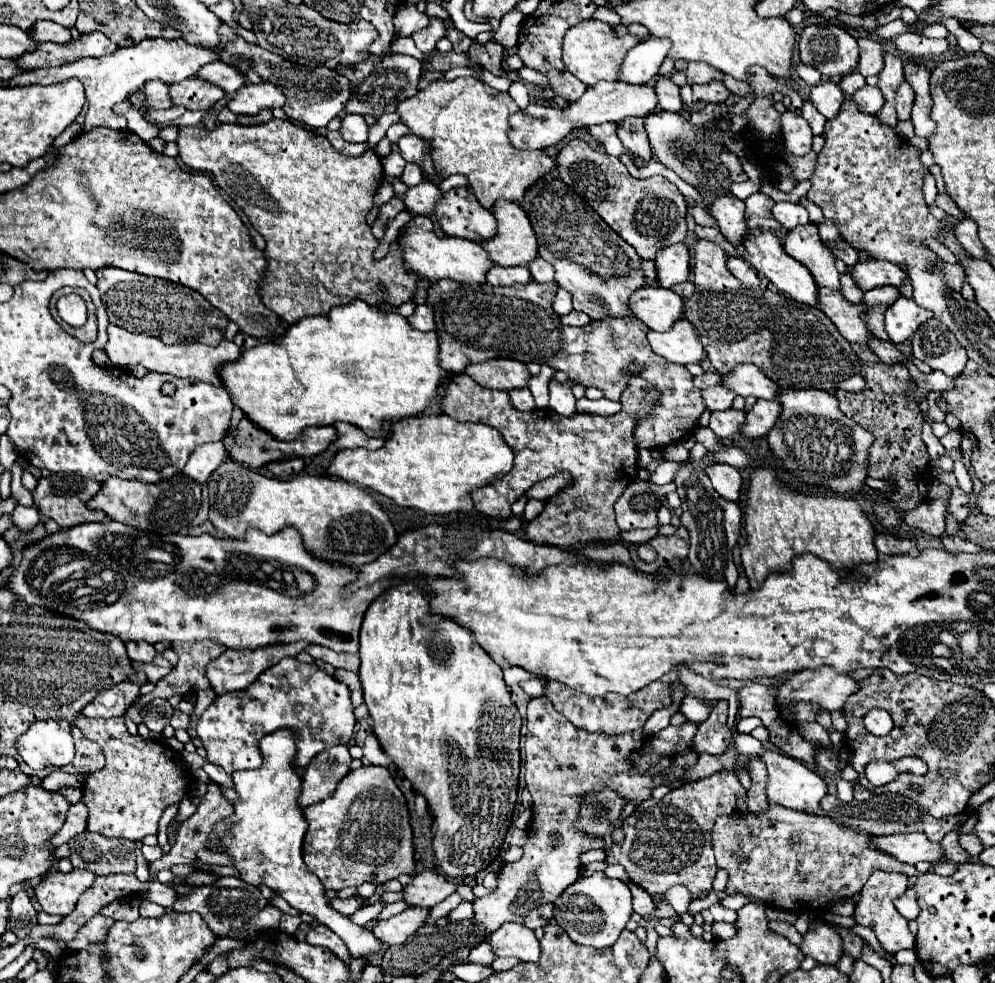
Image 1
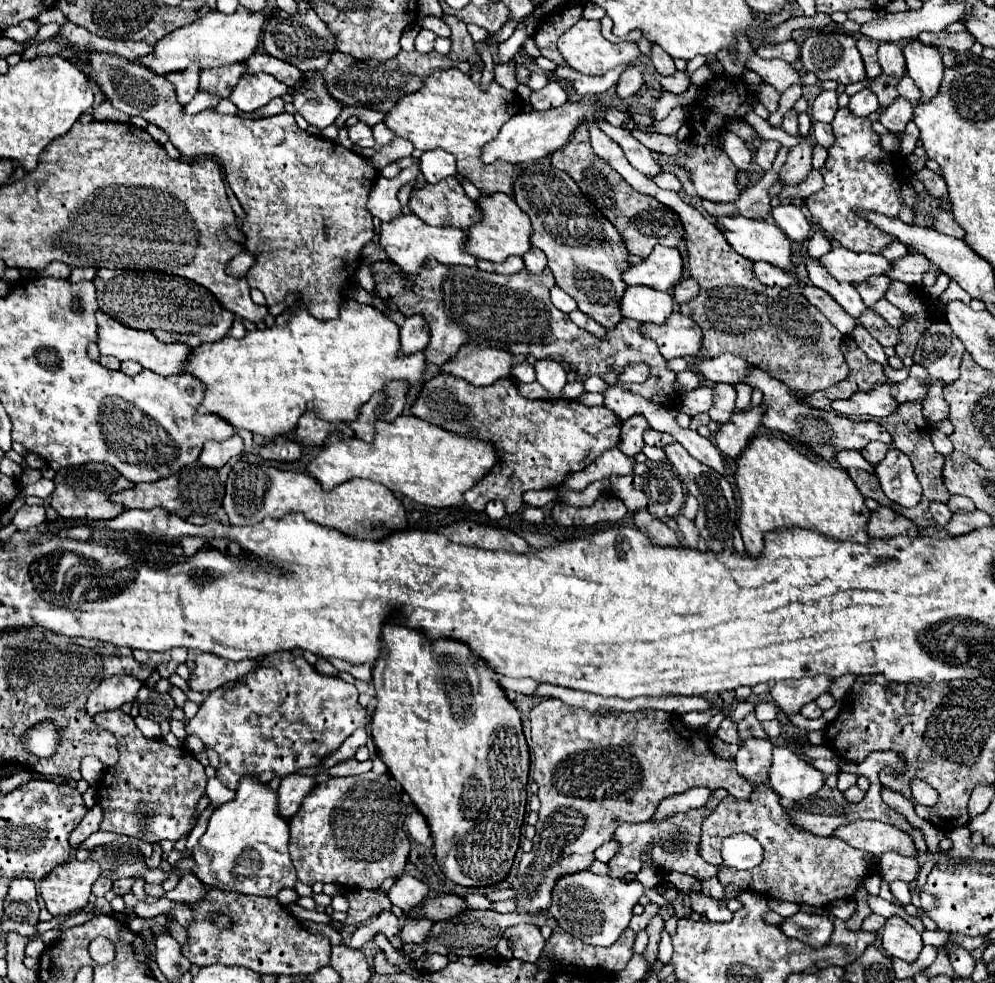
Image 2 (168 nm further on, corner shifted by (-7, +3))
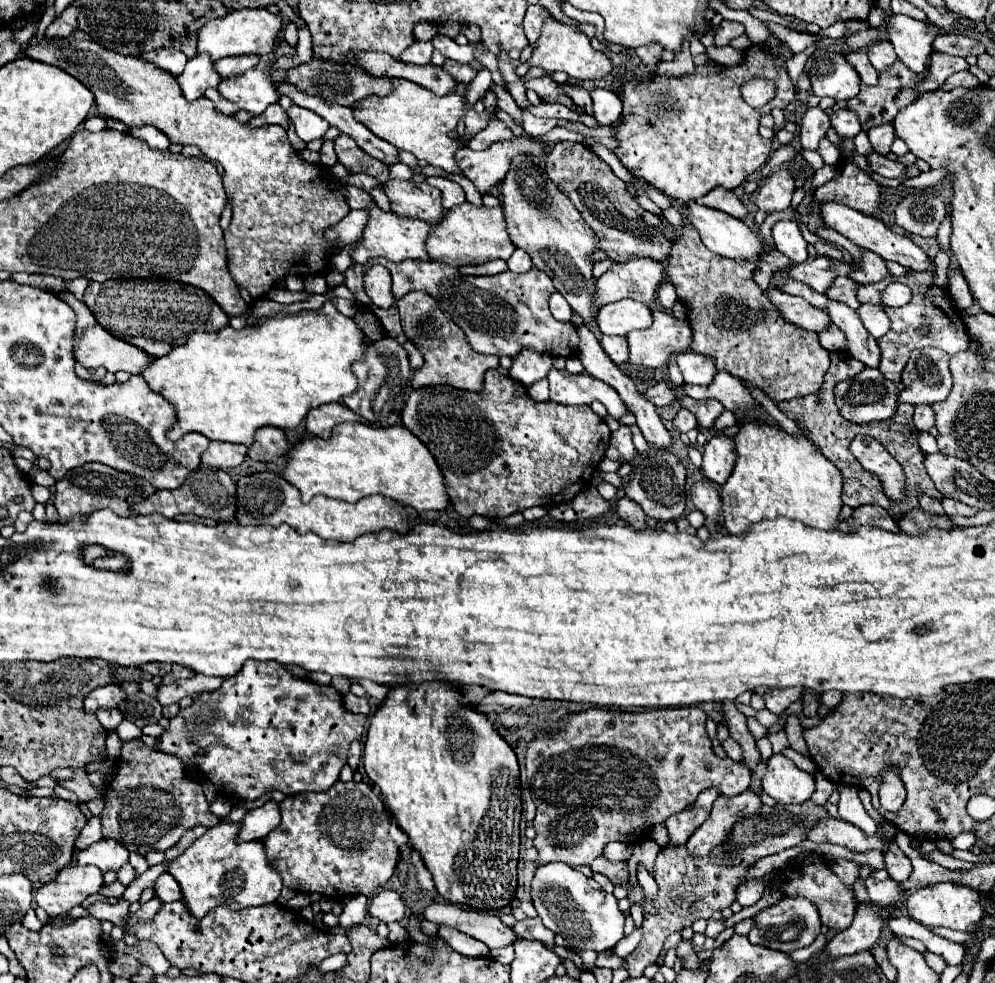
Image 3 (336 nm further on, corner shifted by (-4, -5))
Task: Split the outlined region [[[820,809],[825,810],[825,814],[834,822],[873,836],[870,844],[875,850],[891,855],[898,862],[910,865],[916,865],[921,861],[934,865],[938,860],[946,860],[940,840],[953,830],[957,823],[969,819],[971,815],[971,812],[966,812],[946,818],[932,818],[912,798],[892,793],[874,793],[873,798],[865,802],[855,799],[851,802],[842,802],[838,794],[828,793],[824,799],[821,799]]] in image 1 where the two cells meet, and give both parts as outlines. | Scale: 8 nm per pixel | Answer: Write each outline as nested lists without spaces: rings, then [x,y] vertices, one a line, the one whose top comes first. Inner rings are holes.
[[[828,793],[824,799],[821,799],[820,809],[825,810],[828,818],[834,822],[855,829],[863,834],[871,836],[885,836],[892,834],[903,834],[912,832],[922,832],[931,842],[940,843],[949,831],[953,830],[957,823],[970,818],[971,812],[961,815],[949,816],[946,818],[932,818],[917,805],[912,798],[898,794],[874,793],[873,798],[865,802],[851,800],[851,802],[842,802],[838,794]]]
[[[922,832],[873,836],[870,844],[903,864],[916,865],[925,861],[934,865],[938,860],[946,860],[942,844],[931,842]]]

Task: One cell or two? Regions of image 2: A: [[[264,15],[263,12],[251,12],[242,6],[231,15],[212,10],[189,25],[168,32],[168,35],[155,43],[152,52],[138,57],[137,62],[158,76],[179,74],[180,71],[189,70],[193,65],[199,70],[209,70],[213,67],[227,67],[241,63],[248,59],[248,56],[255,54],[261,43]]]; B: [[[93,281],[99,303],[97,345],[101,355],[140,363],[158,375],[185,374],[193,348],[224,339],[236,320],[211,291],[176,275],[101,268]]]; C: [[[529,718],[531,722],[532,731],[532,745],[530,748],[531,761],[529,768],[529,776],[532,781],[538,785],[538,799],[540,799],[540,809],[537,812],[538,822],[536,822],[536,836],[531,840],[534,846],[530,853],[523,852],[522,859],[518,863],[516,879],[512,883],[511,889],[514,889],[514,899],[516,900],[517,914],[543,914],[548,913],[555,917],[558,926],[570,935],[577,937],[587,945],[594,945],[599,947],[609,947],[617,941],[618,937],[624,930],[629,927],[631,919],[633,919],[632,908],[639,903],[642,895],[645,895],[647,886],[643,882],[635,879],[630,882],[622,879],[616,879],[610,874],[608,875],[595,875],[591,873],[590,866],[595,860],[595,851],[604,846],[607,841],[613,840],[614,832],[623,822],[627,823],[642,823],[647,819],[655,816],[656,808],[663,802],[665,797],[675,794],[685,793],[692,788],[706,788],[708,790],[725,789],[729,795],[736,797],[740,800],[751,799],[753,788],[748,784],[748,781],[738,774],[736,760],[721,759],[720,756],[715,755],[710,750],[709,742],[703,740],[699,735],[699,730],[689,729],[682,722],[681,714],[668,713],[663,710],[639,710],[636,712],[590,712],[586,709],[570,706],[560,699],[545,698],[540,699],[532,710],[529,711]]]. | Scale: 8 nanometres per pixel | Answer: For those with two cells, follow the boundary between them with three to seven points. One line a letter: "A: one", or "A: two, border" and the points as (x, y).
A: one
B: two, border (99, 310), (127, 326), (149, 330), (164, 342), (185, 342), (193, 347)
C: two, border (588, 870), (565, 874), (555, 883), (548, 912)

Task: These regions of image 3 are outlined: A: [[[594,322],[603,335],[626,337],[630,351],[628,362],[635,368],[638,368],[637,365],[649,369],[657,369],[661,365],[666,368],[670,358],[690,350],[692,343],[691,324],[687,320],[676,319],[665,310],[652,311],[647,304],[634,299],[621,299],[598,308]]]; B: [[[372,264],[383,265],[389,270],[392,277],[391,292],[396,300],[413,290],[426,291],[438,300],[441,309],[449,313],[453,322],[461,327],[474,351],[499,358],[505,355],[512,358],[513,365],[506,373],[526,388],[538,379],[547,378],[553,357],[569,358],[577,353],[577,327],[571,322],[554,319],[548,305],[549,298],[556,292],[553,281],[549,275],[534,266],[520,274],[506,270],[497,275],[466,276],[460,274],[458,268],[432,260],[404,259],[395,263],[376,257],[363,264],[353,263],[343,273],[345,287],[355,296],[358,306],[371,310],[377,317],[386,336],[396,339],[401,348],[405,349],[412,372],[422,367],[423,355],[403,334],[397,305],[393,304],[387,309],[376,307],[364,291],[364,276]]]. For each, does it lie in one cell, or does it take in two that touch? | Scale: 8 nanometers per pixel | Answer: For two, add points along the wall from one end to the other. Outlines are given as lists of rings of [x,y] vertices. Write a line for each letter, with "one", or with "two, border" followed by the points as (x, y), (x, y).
A: two, border (652, 311), (652, 320), (647, 327), (633, 329), (626, 336)
B: two, border (552, 357), (545, 352), (540, 352), (531, 347), (524, 347), (512, 358)

